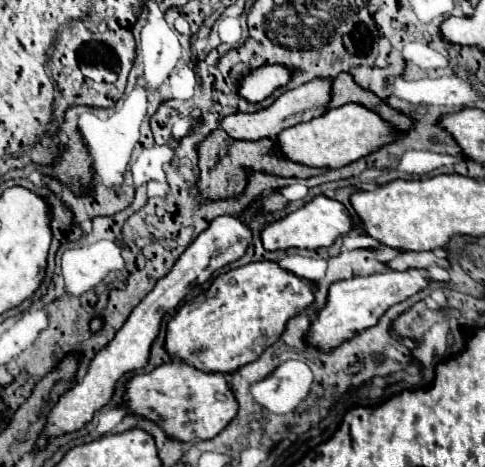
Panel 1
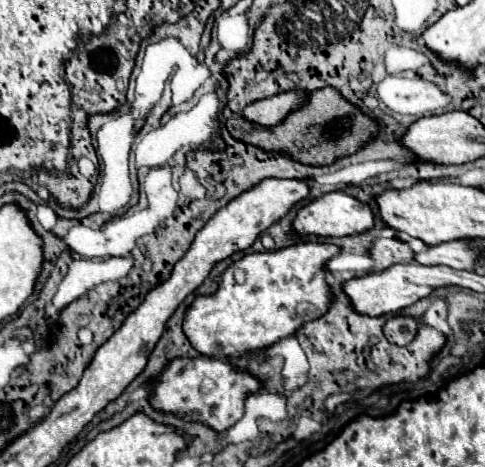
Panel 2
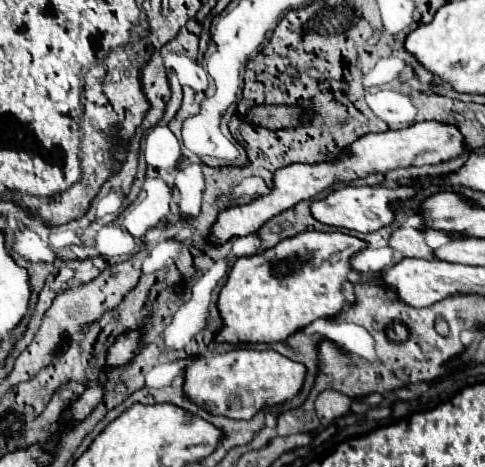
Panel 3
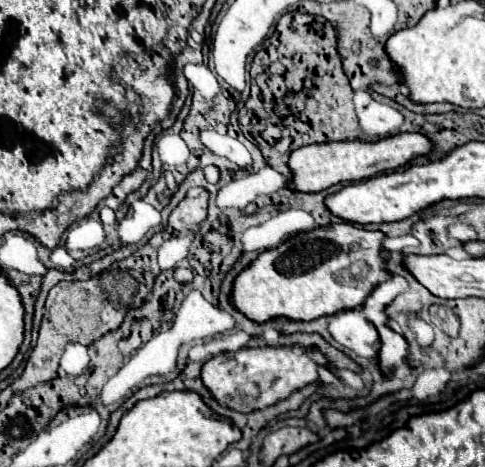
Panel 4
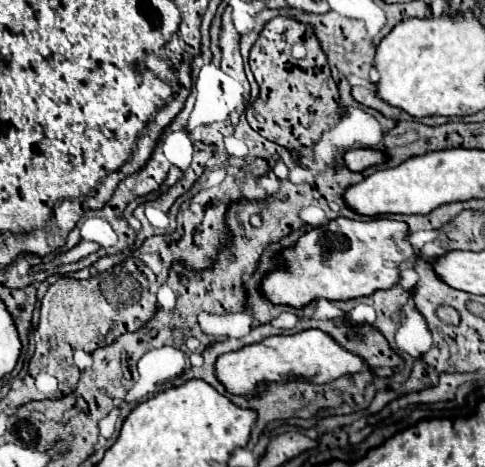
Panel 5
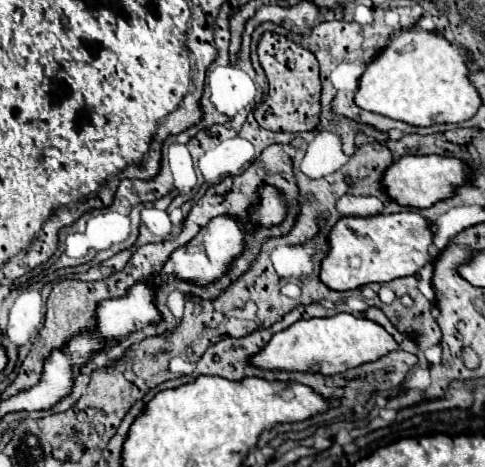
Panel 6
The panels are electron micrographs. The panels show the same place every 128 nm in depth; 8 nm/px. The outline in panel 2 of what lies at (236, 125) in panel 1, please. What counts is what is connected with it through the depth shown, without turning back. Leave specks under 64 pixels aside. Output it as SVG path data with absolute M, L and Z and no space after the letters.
M282 92L280 96L248 104L248 108L242 110L242 116L248 116L248 120L256 120L256 124L264 124L264 128L268 128L268 124L280 124L280 120L284 120L284 116L304 100L304 96L308 96L308 92Z

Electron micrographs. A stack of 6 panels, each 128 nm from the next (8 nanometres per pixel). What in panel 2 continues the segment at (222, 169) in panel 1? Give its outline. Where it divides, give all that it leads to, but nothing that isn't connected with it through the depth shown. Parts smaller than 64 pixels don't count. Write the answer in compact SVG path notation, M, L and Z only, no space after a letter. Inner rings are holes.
M336 88L314 90L310 94L310 102L300 110L290 112L288 118L278 126L262 128L238 116L238 118L226 120L226 128L234 140L240 140L244 144L256 144L256 148L268 148L268 152L284 152L284 156L296 156L296 160L304 160L304 164L312 164L312 166L324 166L324 164L332 164L332 160L340 160L340 156L352 156L360 148L364 148L368 140L374 140L376 136L376 120L372 120L370 116L364 116L360 108L344 100L344 96L336 92ZM342 116L352 118L350 132L342 132L334 140L328 140L332 122L336 122Z

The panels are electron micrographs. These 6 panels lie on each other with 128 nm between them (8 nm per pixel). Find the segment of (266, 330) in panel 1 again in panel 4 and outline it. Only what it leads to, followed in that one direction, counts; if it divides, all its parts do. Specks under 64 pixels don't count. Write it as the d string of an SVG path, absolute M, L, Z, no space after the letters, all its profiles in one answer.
M348 222L300 232L280 246L262 252L232 282L230 304L248 320L264 324L286 318L292 322L332 316L360 306L378 282L390 278L382 268L382 232L370 232Z

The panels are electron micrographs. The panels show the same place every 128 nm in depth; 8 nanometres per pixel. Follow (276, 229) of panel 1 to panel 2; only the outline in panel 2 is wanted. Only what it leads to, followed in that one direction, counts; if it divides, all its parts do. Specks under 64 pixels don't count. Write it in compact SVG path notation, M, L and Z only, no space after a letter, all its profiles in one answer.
M328 192L328 194L320 196L320 198L312 200L304 208L300 208L300 212L296 214L296 218L292 222L292 230L294 230L294 234L298 238L304 238L304 236L340 238L340 236L360 234L364 230L370 230L372 222L374 222L374 216L372 216L368 206L360 204L352 196L348 196L346 192Z

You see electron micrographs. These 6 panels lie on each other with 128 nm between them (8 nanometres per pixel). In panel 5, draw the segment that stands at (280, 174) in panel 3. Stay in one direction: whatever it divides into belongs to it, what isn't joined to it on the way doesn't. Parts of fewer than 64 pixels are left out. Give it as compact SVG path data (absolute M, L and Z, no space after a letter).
M352 148L344 154L344 164L350 172L364 172L366 168L380 164L380 160L384 160L384 152L374 148Z

